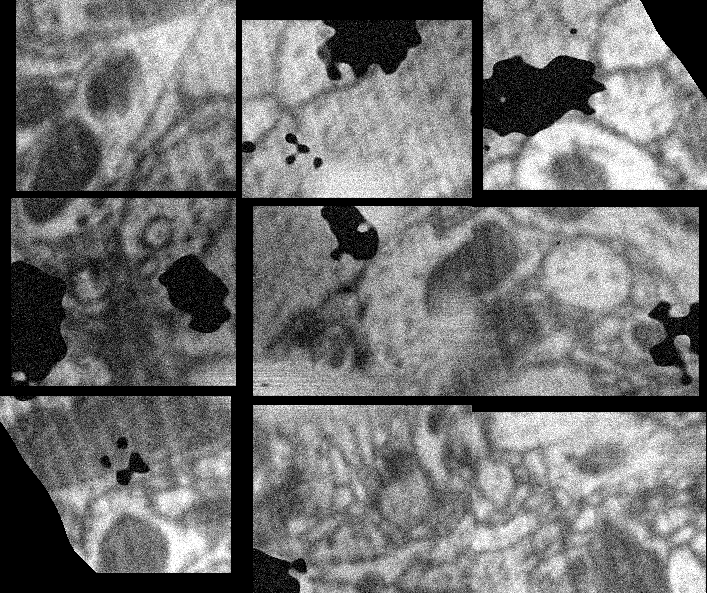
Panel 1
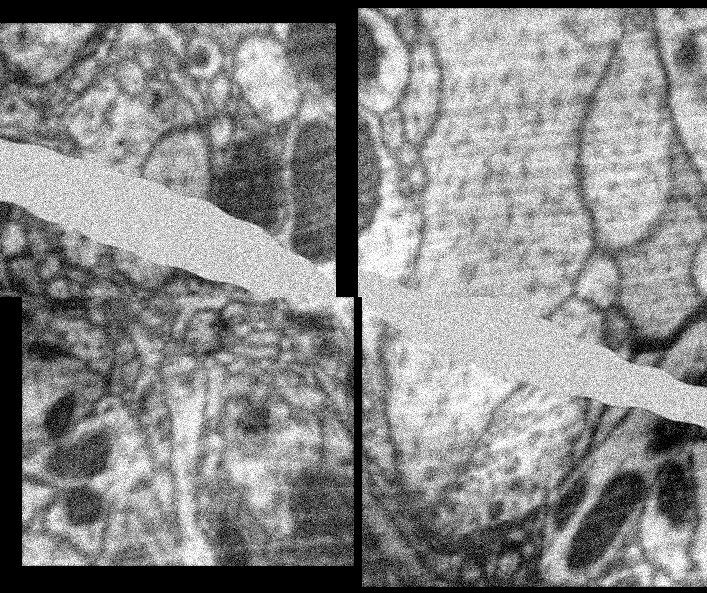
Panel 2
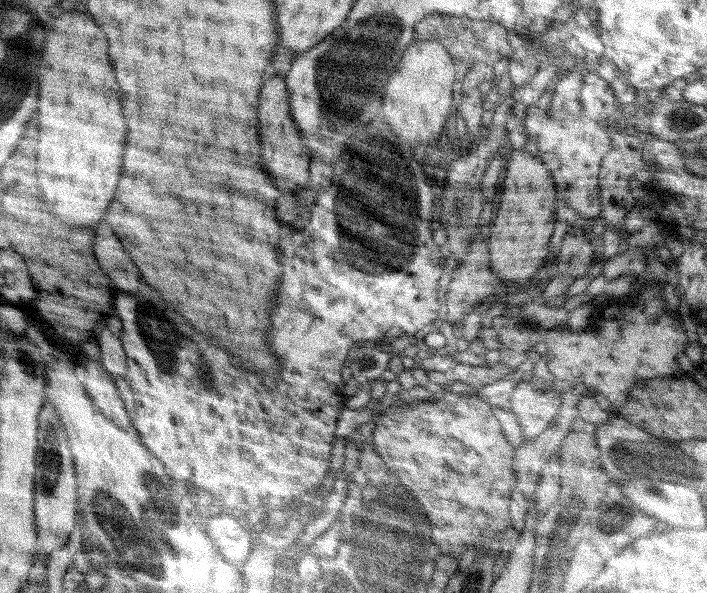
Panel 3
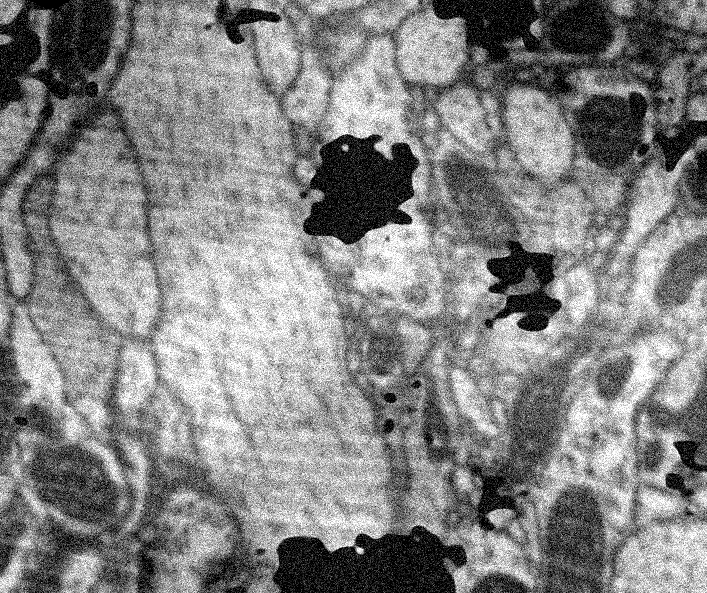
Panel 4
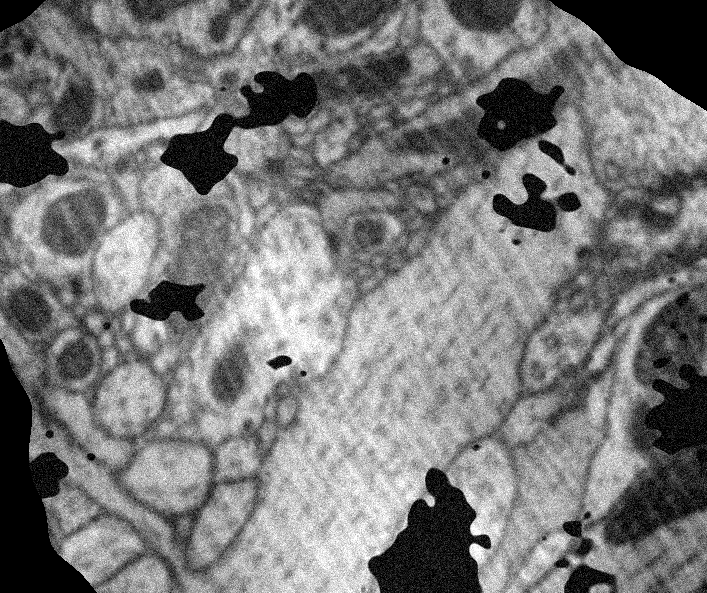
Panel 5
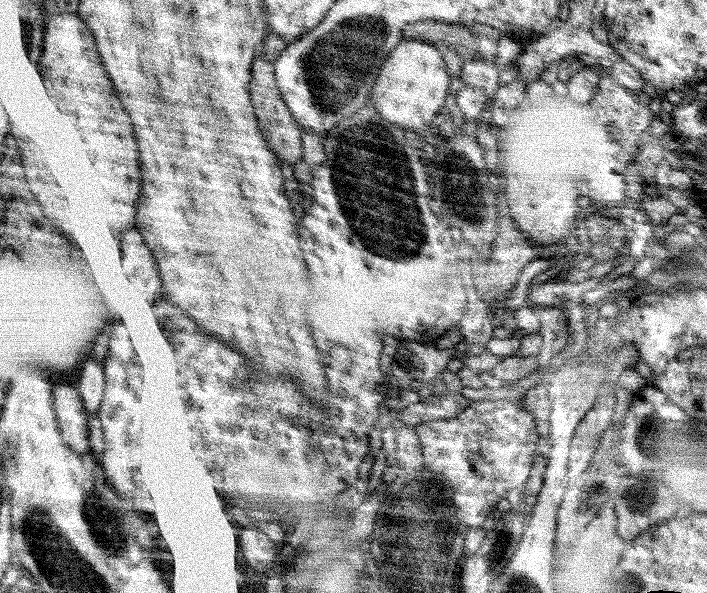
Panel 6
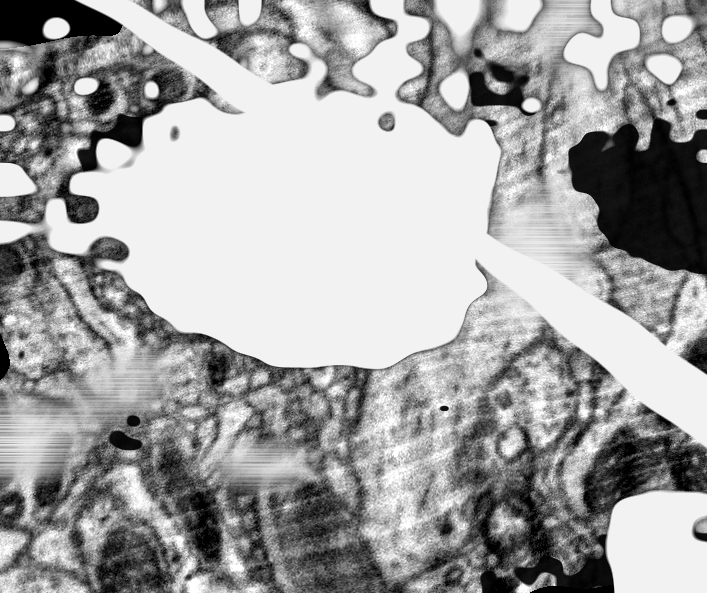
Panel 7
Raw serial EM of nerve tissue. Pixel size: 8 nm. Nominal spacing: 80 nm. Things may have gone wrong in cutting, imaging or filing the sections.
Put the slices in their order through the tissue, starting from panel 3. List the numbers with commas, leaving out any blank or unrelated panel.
3, 6, 2, 1, 7, 5, 4

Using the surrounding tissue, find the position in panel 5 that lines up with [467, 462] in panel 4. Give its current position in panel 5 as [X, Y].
[395, 114]

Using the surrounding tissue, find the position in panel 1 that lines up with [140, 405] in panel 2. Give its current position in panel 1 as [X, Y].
[365, 589]

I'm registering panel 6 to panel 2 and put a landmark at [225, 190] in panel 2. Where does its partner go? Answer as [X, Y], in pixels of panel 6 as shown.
[491, 185]

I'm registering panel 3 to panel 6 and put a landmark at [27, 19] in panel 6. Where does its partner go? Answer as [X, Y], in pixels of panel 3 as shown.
[35, 21]

